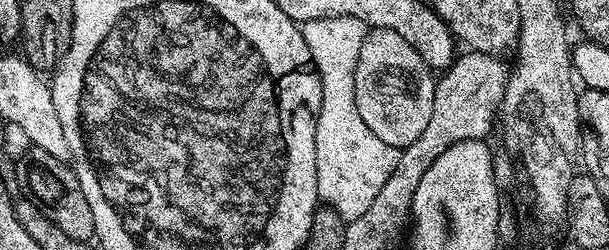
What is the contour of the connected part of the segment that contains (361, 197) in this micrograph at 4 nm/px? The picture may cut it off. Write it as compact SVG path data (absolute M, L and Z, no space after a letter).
M323 17L313 21L305 21L302 32L306 39L306 47L310 47L312 62L322 83L322 107L316 120L316 174L318 175L318 195L320 201L329 208L338 211L345 222L358 219L374 203L378 191L390 179L394 167L398 163L401 150L390 147L362 123L362 115L358 113L358 103L354 93L354 71L358 67L358 55L362 55L362 43L366 39L369 26L353 17Z

